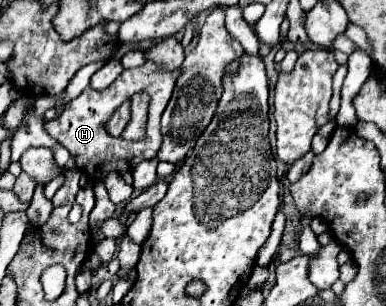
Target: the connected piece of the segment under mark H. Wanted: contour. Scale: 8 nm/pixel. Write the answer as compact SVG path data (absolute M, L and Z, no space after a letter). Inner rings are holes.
M145 62L139 68L131 68L131 70L123 70L123 74L105 90L93 90L93 88L85 88L75 100L71 100L63 114L51 122L47 122L47 132L59 142L63 144L77 160L77 166L83 174L87 174L89 178L95 180L95 210L89 216L89 224L91 224L91 234L95 242L101 242L105 236L101 234L99 226L113 216L115 212L115 204L109 200L107 190L103 186L103 180L109 172L125 172L125 170L133 170L139 162L153 158L159 148L161 148L161 130L159 130L159 122L161 122L161 114L167 106L167 100L171 98L175 80L179 76L179 70L175 72L163 72L163 68ZM137 92L147 92L151 96L151 104L149 104L149 130L145 130L145 136L141 140L125 140L125 138L113 138L107 134L105 130L105 122L113 116L113 112L123 104L123 100L131 98Z

